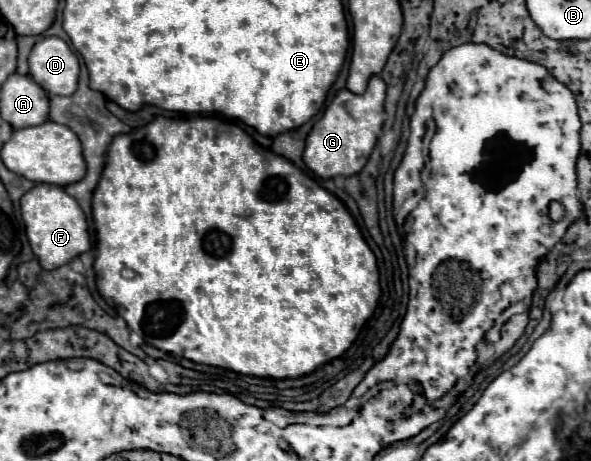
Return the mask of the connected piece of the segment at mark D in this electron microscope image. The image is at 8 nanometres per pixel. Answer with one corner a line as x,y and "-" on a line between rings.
43,37
29,55
29,75
49,95
73,95
79,79
79,59
59,37

